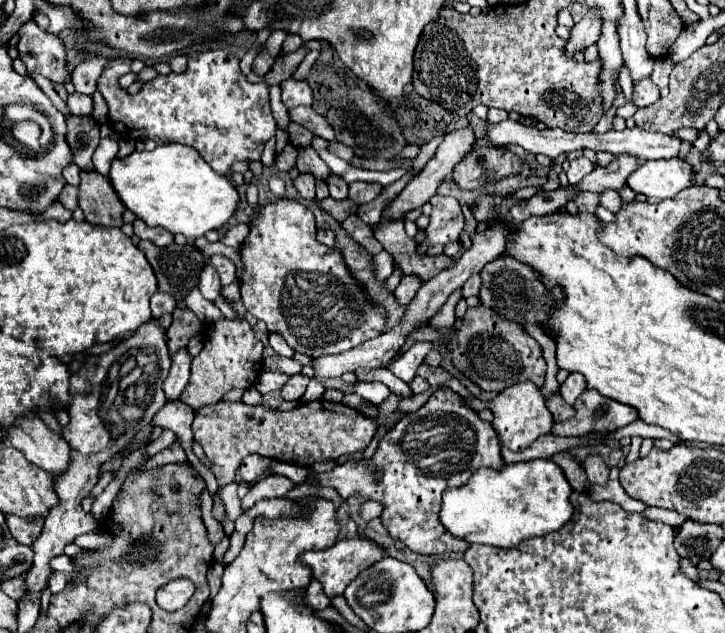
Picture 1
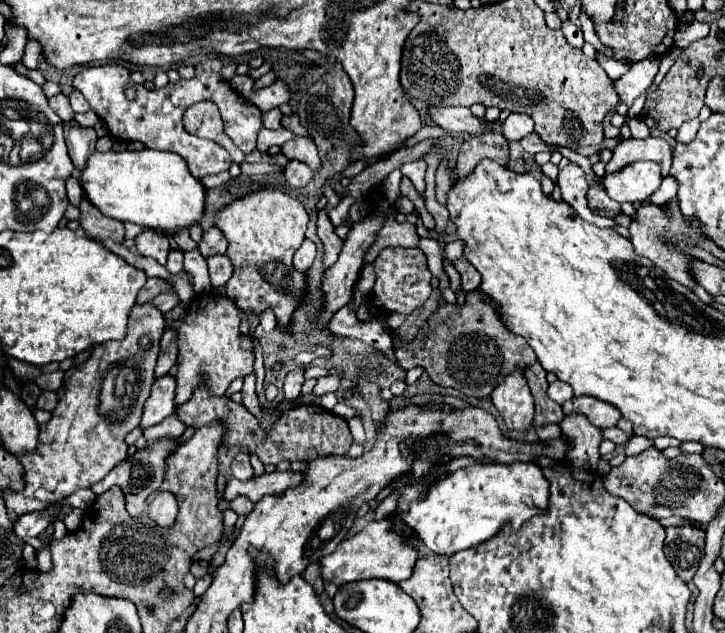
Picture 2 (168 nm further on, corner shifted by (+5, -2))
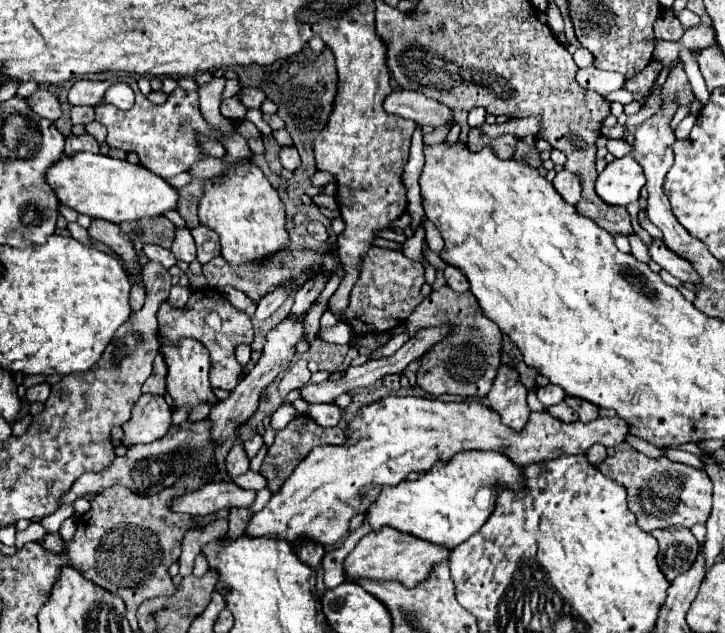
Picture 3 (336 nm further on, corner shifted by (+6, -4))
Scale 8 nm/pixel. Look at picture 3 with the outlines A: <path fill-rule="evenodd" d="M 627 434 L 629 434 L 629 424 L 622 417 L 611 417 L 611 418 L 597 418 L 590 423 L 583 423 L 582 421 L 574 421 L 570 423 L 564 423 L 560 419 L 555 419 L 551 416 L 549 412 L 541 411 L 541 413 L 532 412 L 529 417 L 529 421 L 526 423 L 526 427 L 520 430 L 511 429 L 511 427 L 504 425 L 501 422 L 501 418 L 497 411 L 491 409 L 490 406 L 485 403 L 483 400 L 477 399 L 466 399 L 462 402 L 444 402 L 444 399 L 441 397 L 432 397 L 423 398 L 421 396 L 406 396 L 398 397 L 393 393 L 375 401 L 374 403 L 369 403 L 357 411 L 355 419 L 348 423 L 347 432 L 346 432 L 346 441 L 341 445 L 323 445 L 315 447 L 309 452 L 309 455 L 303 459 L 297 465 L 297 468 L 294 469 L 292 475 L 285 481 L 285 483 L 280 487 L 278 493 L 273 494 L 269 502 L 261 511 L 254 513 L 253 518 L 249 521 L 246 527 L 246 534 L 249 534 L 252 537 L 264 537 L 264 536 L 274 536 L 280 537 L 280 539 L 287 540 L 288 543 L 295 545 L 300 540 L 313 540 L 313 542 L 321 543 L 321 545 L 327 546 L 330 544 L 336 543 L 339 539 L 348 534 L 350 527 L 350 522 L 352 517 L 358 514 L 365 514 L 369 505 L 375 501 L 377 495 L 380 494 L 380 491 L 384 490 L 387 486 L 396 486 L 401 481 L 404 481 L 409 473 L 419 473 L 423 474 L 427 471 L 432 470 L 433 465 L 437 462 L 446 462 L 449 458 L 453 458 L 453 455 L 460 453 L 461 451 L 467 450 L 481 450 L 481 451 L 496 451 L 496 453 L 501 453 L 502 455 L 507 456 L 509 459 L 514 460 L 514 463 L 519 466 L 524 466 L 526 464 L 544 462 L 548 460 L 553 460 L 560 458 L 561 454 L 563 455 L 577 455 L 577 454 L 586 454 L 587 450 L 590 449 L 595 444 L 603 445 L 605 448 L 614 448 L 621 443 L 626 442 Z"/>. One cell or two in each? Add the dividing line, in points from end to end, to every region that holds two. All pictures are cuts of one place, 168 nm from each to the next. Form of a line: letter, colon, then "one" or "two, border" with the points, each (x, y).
A: one

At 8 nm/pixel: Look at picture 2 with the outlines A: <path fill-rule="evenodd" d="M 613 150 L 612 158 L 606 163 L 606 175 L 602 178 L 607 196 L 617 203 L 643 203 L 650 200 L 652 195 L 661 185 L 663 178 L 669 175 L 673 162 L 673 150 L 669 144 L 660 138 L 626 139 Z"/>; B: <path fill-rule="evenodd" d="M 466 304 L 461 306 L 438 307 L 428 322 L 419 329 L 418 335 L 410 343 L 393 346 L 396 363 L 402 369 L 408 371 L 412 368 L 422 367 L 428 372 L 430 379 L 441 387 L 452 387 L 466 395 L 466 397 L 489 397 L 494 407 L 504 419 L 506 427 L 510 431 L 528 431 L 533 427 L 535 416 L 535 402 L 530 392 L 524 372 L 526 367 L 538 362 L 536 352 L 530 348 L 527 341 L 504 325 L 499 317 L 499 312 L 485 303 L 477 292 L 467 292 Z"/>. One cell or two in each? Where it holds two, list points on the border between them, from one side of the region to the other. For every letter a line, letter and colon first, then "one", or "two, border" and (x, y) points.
A: two, border (606, 174), (616, 172), (635, 160), (655, 160), (661, 167), (663, 177)
B: two, border (523, 374), (520, 372), (510, 373), (491, 392), (491, 395)

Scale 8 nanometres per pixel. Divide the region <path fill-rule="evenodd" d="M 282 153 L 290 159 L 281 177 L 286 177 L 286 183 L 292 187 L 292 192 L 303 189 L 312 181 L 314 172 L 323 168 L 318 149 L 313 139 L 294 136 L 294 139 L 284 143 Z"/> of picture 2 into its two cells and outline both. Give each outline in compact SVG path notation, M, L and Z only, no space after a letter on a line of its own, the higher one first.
M294 136L294 139L282 145L281 151L290 160L298 160L306 163L310 169L313 169L313 172L319 172L323 168L318 149L313 139Z
M290 160L285 166L281 177L286 177L286 183L292 187L292 192L303 189L308 186L314 177L313 169L310 169L306 163L298 160Z

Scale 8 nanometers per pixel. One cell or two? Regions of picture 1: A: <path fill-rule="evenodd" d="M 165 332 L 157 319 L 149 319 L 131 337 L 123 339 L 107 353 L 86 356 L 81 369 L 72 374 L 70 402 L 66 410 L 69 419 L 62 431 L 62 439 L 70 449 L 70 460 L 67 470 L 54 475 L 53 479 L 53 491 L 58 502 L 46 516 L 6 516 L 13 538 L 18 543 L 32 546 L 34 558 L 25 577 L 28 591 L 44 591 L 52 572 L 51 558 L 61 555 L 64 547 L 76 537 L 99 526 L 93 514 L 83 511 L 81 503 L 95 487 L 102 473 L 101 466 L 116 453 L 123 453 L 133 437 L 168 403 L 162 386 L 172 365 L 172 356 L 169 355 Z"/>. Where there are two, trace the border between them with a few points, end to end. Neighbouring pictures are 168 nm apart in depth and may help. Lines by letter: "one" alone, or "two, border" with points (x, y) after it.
A: two, border (44, 516), (41, 532), (33, 541), (32, 546)

